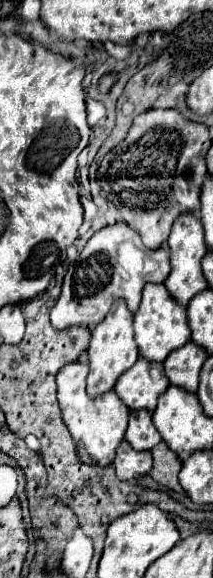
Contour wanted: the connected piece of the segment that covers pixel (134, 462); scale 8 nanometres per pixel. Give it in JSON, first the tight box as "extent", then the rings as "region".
{"extent":[114,441,152,481],"region":[[[122,441],[114,459],[114,469],[122,481],[144,477],[152,469],[152,455],[150,451],[134,451],[128,441]]]}

